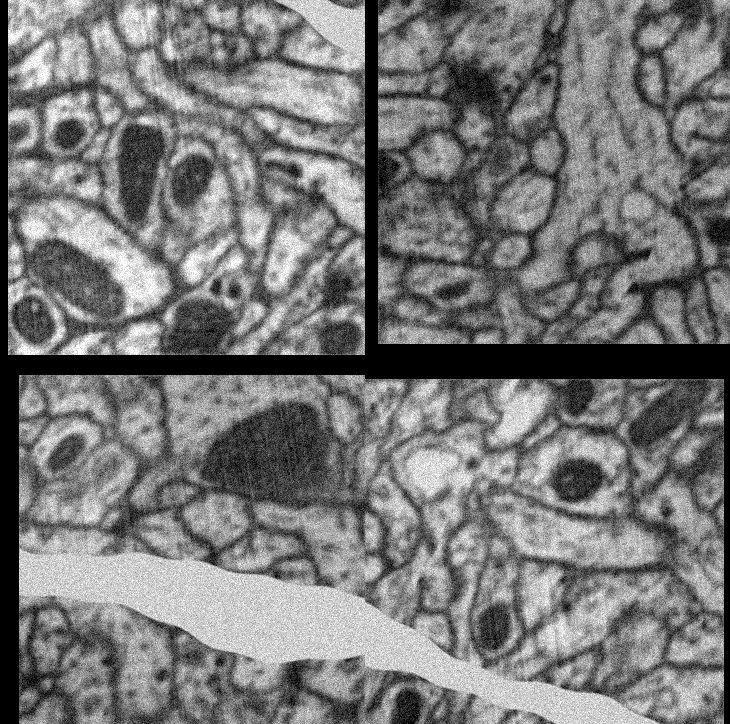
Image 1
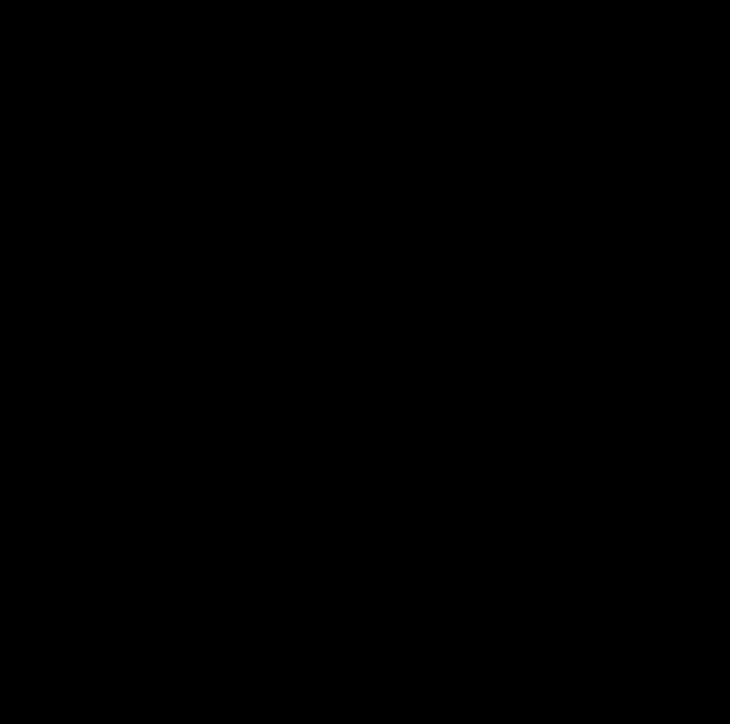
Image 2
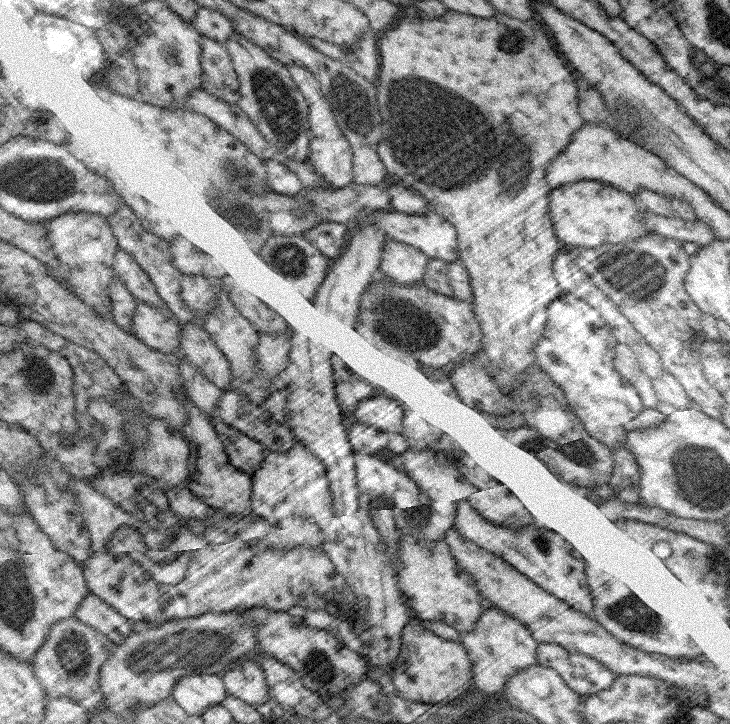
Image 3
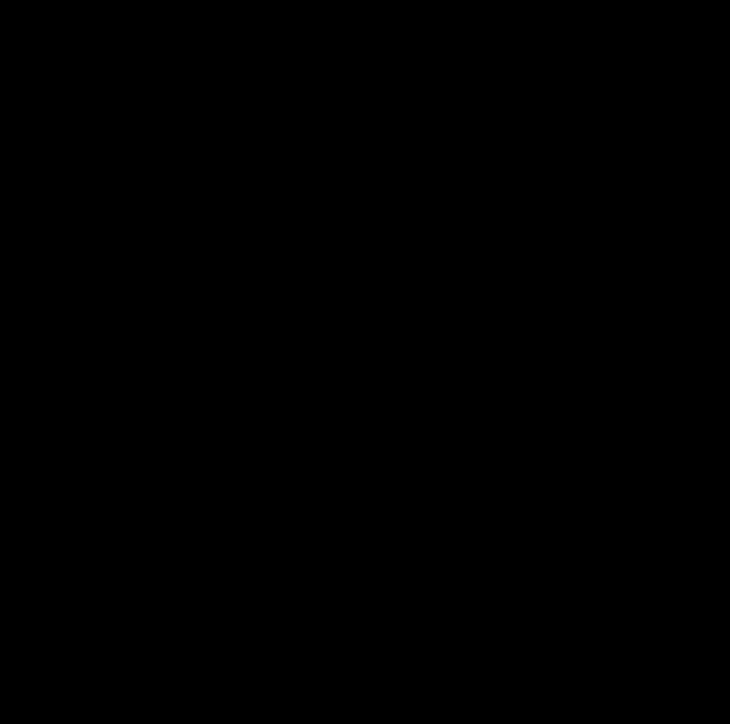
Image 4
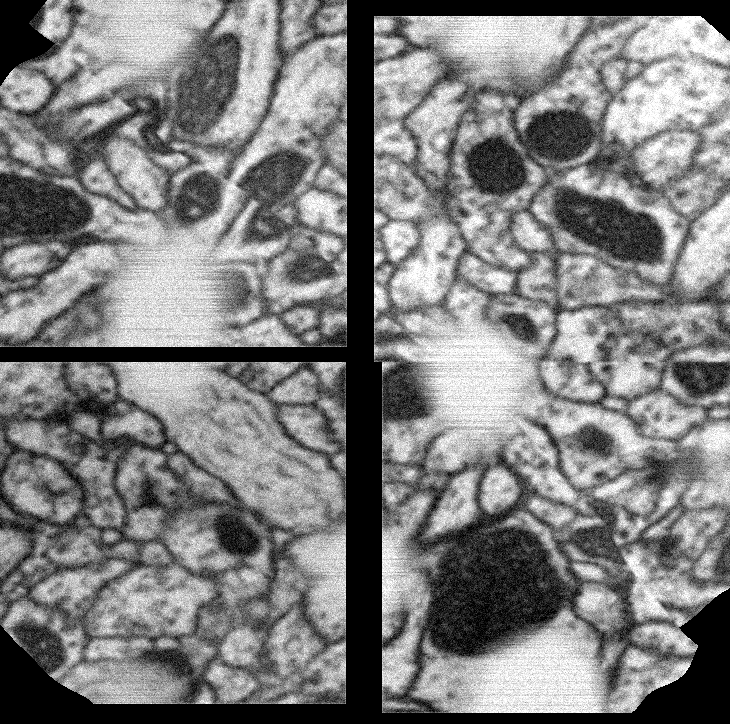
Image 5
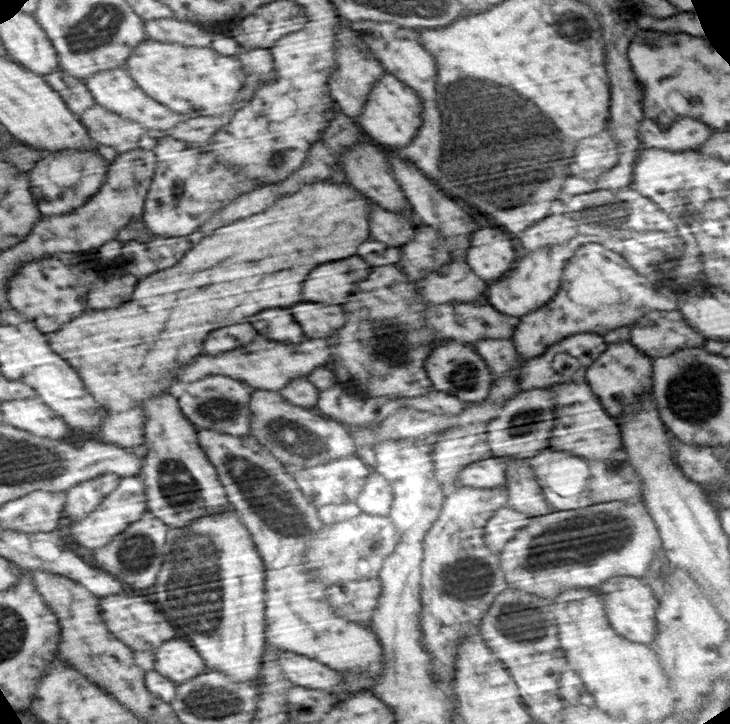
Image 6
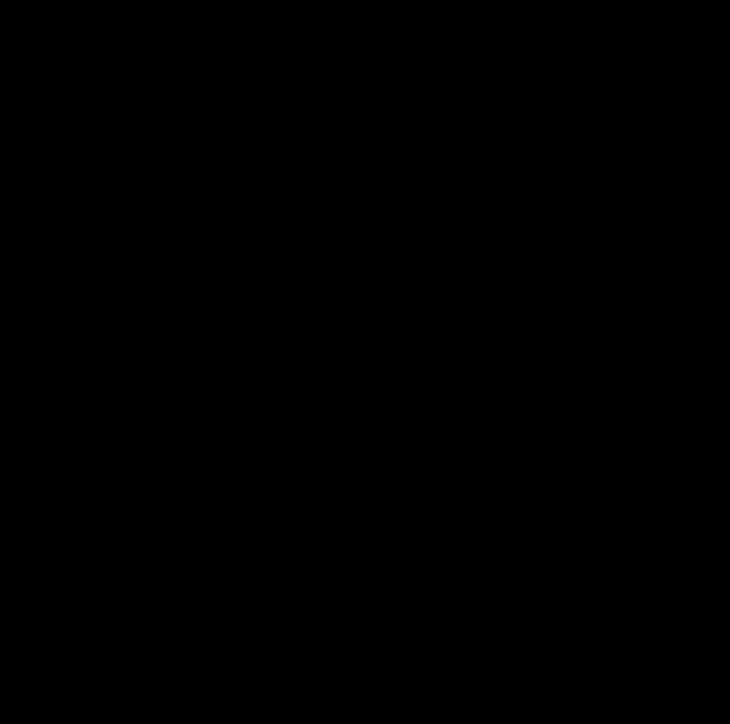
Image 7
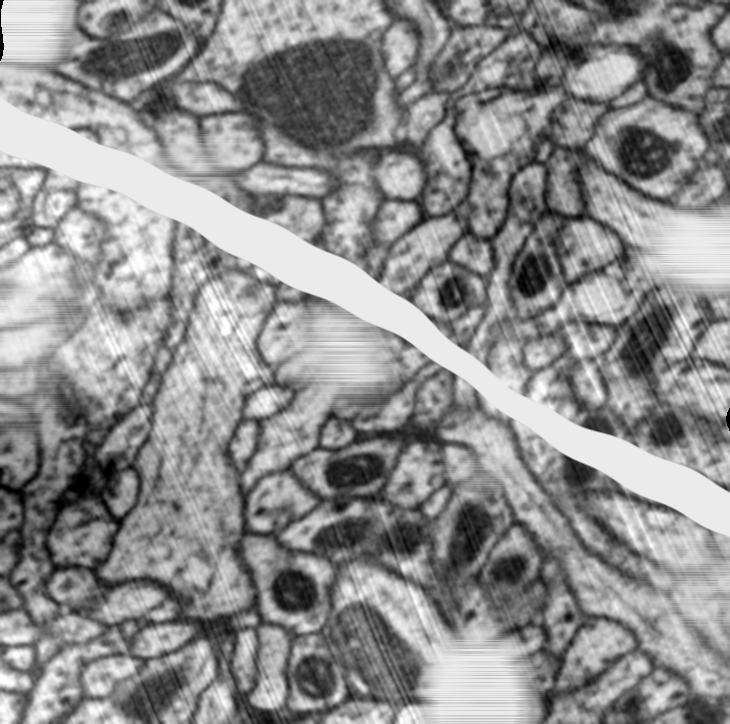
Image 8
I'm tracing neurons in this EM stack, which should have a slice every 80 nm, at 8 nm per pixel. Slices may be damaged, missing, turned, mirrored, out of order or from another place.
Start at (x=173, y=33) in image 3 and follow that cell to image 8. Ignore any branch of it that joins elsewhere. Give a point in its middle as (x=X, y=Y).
(x=652, y=147)

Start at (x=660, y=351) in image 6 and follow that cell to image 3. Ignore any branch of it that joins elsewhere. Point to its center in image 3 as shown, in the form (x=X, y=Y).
(x=221, y=78)

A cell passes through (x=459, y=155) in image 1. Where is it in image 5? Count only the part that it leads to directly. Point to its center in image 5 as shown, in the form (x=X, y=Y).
(x=44, y=489)

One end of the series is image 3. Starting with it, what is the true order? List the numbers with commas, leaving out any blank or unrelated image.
3, 5, 6, 8, 1

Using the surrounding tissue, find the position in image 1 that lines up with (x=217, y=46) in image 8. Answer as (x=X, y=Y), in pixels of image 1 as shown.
(x=171, y=441)

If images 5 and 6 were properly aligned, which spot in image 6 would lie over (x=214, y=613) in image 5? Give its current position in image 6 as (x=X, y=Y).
(x=263, y=82)

